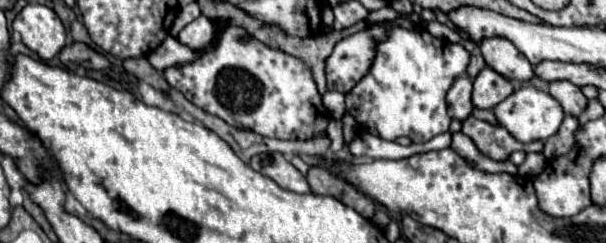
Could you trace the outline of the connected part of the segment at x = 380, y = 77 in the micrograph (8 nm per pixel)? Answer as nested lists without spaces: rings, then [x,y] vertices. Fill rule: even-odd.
[[[377,21],[385,25],[389,37],[377,41],[377,57],[373,57],[373,65],[369,67],[369,73],[345,95],[347,113],[355,117],[355,121],[363,127],[373,127],[379,131],[379,137],[383,139],[397,139],[401,135],[409,137],[413,143],[423,143],[433,139],[439,133],[449,131],[449,115],[447,115],[447,103],[445,95],[453,81],[467,71],[469,65],[469,51],[459,43],[449,43],[445,39],[433,37],[427,29],[401,29],[393,25],[391,21]]]

